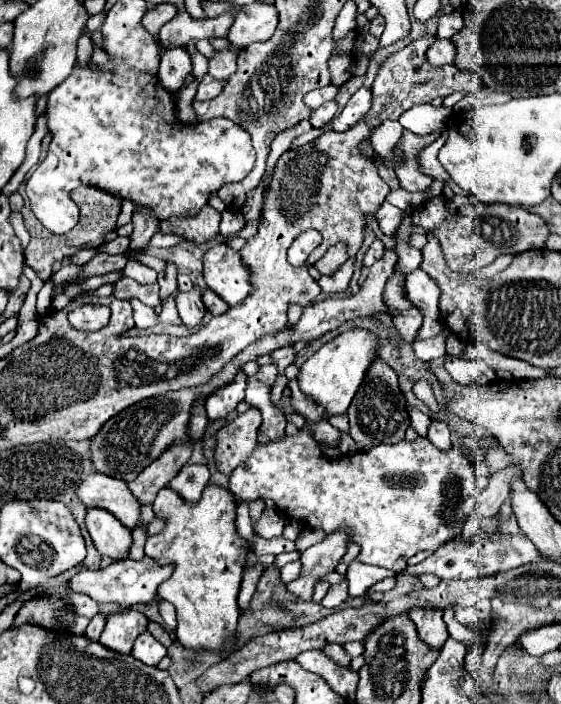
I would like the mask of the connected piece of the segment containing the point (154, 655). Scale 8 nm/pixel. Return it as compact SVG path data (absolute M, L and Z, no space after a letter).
M145 631L135 639L131 655L135 655L135 659L143 661L145 665L157 665L167 655L167 649L159 641L155 641L151 633Z

